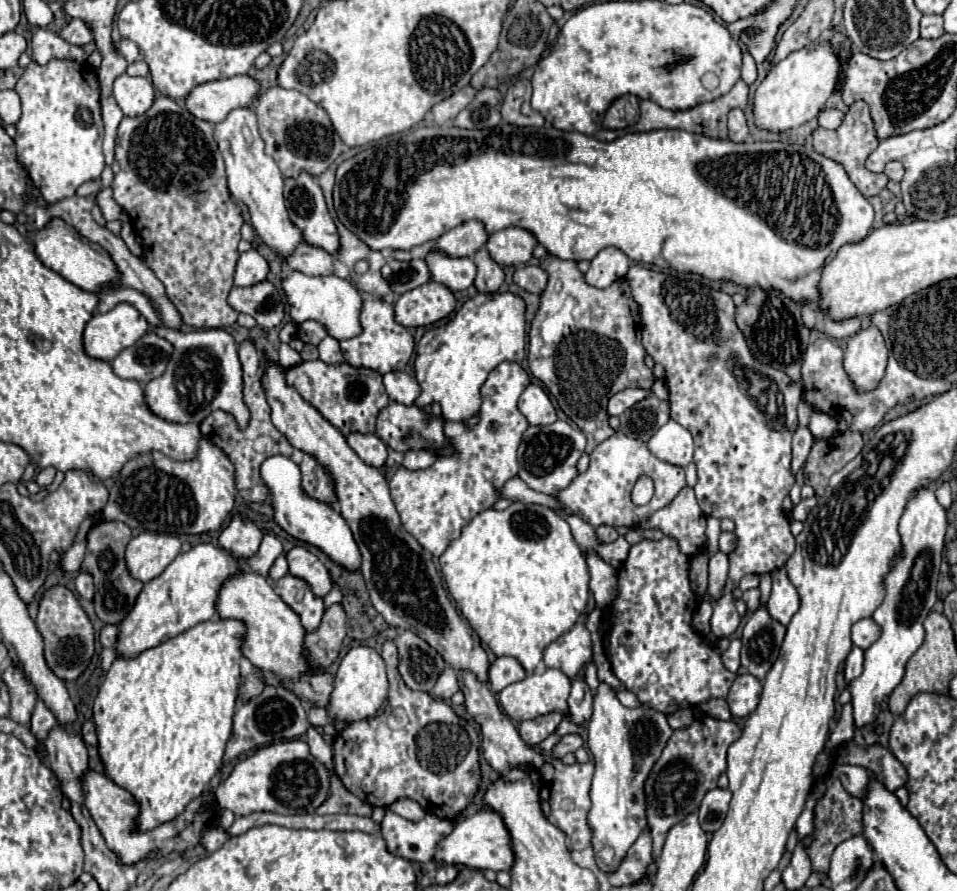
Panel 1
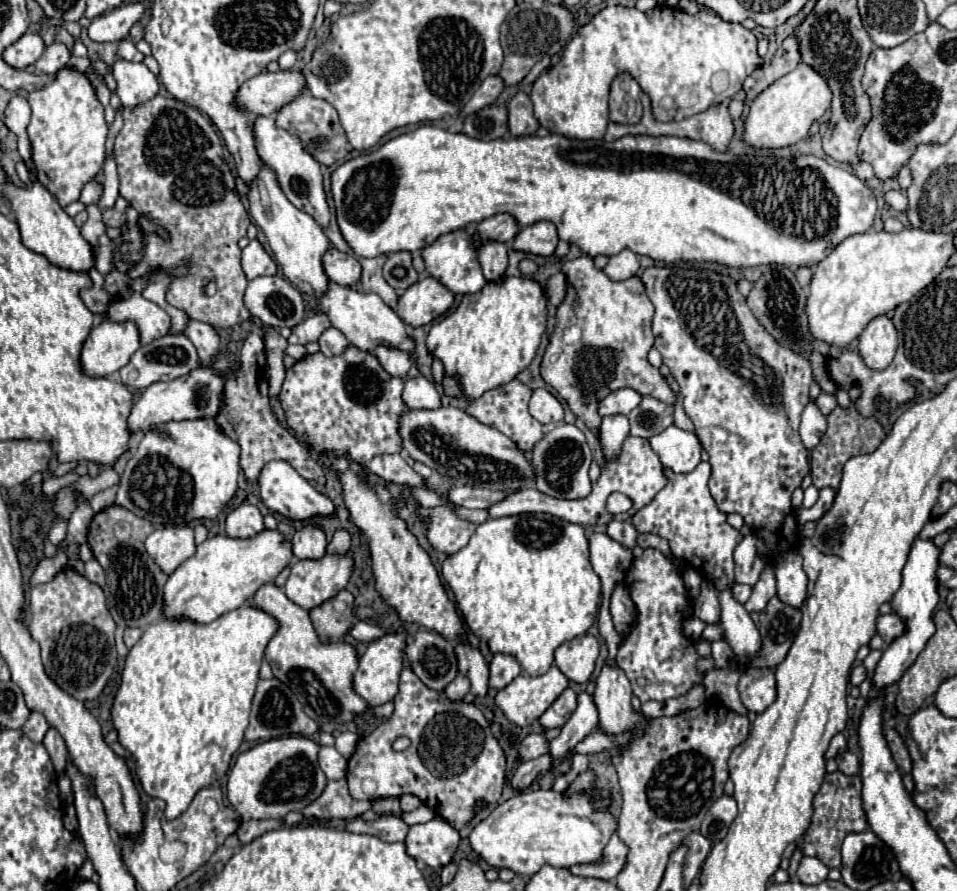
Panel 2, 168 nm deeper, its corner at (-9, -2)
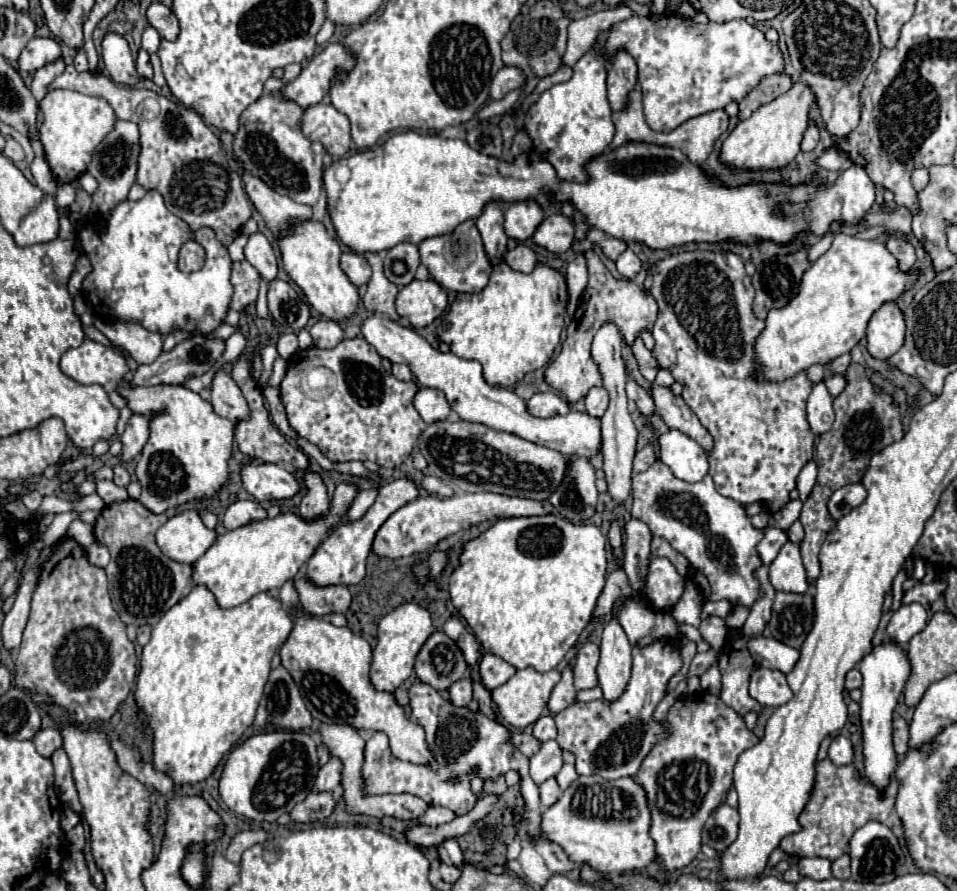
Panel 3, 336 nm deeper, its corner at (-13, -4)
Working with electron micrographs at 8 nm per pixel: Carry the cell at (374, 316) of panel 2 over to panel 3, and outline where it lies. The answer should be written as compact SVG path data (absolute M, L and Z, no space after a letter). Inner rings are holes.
M369 316L361 324L361 336L377 350L381 358L387 358L389 362L401 362L411 368L415 378L419 380L419 386L437 388L447 396L447 402L451 408L467 422L479 422L493 430L511 432L523 440L529 440L533 444L557 450L565 456L571 454L583 454L591 458L597 454L601 446L601 428L599 418L591 418L589 414L581 412L569 412L565 416L553 416L553 418L535 418L527 412L527 404L511 390L507 388L495 388L489 386L483 380L481 364L475 360L463 360L451 352L443 354L435 350L423 336L415 334L411 328L401 326L399 322L393 322L389 318Z

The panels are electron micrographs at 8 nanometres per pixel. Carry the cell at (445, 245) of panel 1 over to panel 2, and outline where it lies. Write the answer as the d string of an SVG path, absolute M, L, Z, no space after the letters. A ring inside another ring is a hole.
M495 214L491 218L485 218L473 236L473 246L487 242L487 240L499 240L503 244L511 244L513 238L519 232L519 224L511 214Z

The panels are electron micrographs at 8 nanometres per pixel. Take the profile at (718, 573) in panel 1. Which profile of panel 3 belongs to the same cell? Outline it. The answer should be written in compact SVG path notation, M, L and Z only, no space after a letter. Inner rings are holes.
M753 636L753 638L747 638L745 648L749 650L757 666L781 670L785 674L791 670L791 666L799 658L799 650L783 646L783 642L775 642L775 638Z

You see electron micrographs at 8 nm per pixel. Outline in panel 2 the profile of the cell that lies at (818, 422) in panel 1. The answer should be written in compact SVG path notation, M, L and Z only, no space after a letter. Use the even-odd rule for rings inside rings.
M821 392L819 398L817 398L817 406L819 406L819 410L827 416L827 414L837 406L837 400L835 400L833 394L829 394L829 392Z

